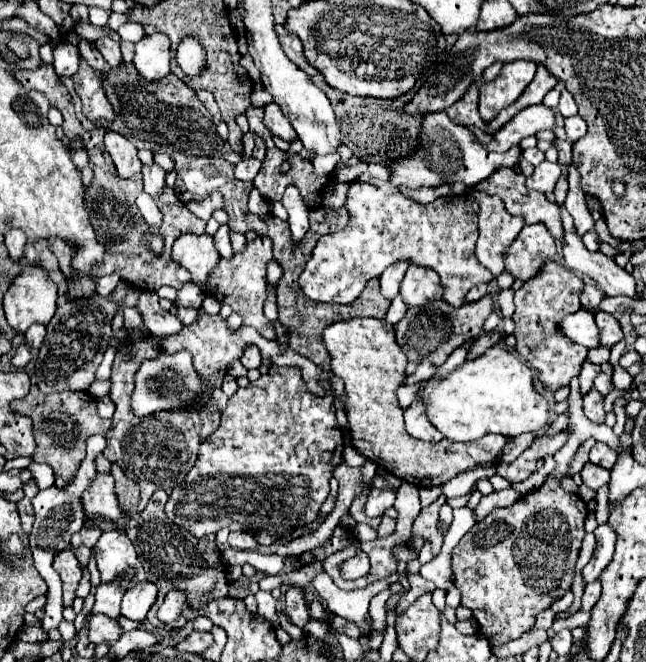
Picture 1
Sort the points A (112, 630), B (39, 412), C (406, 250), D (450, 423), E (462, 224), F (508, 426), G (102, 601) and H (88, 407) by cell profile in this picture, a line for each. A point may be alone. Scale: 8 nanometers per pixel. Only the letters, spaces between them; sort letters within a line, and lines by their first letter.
A
B H
C E
D F
G

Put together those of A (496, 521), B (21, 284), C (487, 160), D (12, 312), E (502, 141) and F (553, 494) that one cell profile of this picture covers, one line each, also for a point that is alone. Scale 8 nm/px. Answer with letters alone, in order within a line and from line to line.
A F
B D
C
E

